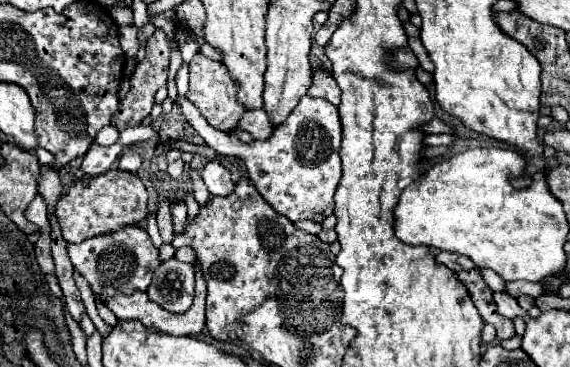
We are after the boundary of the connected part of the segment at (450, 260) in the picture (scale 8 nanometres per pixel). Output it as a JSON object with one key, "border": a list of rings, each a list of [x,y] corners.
{"border":[[[439,252],[437,254],[437,262],[445,264],[447,268],[451,268],[453,272],[461,272],[461,270],[473,270],[473,262],[469,262],[469,258],[461,256],[461,254],[449,254],[449,252]]]}

